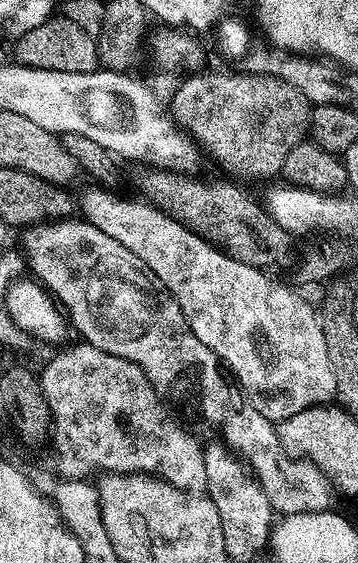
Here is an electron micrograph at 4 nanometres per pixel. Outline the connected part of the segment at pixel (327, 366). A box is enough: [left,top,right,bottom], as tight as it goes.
[79,187,336,423]

